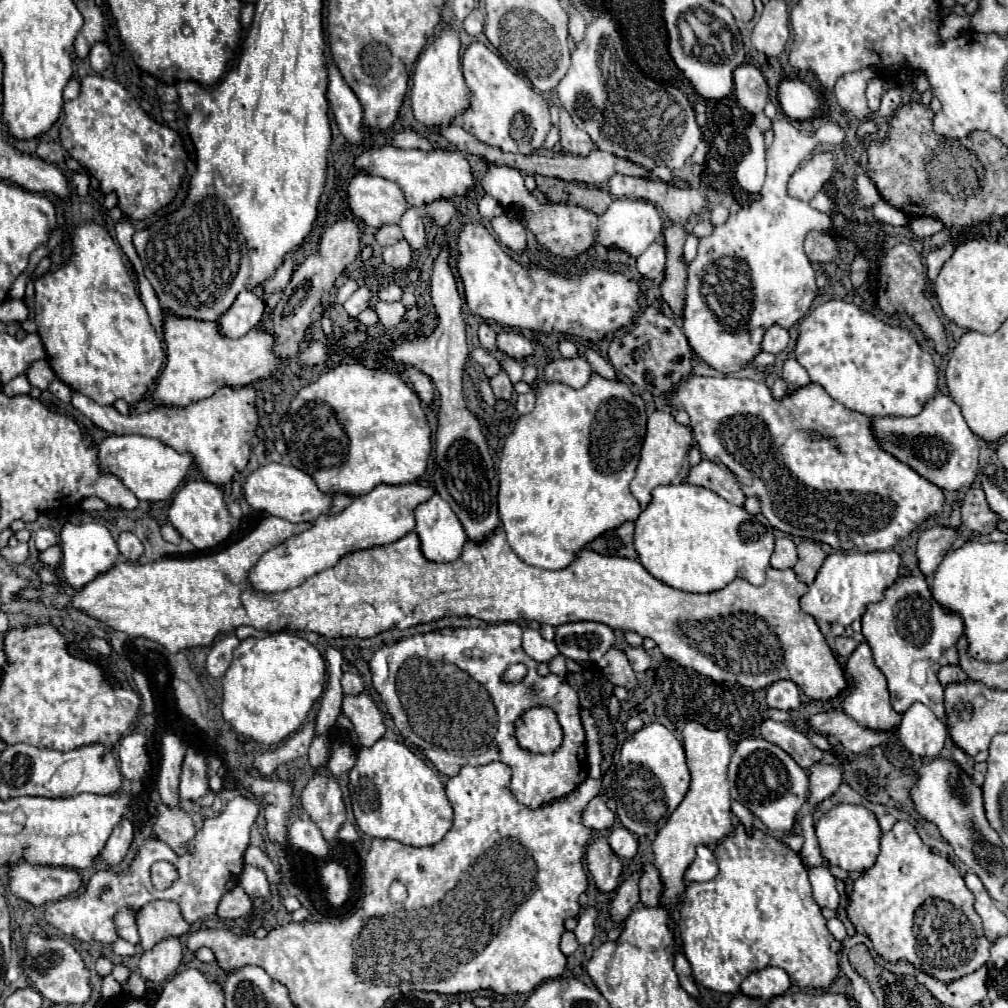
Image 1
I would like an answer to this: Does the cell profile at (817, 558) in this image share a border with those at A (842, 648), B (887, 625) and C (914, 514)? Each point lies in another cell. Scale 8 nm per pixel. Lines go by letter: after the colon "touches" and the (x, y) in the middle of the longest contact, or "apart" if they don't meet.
A: apart
B: apart
C: touches (815, 541)

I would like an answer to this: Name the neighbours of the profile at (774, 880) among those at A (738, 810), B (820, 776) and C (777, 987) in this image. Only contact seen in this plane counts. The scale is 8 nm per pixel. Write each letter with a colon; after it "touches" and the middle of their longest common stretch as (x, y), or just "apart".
A: touches (744, 825)
B: apart
C: touches (762, 969)

